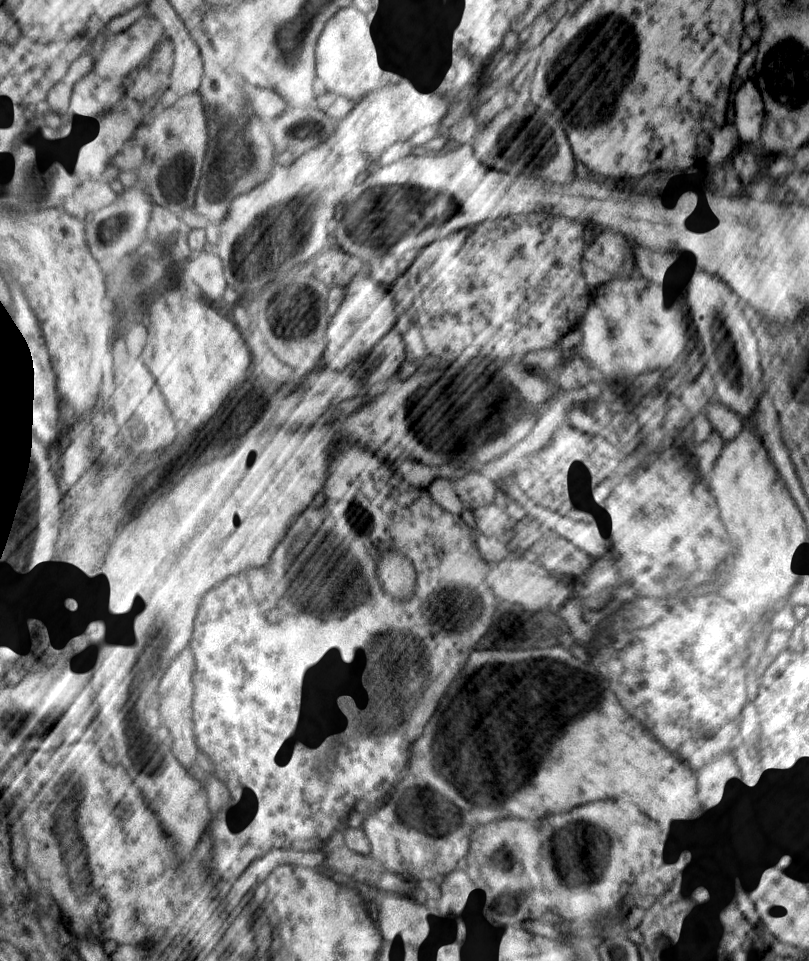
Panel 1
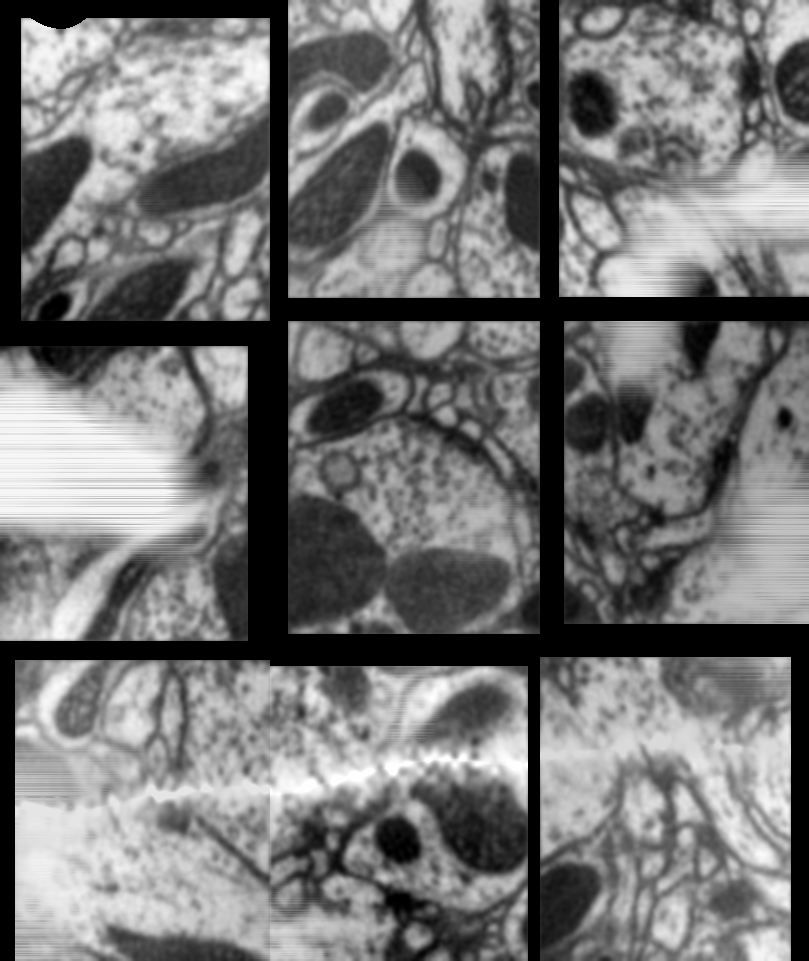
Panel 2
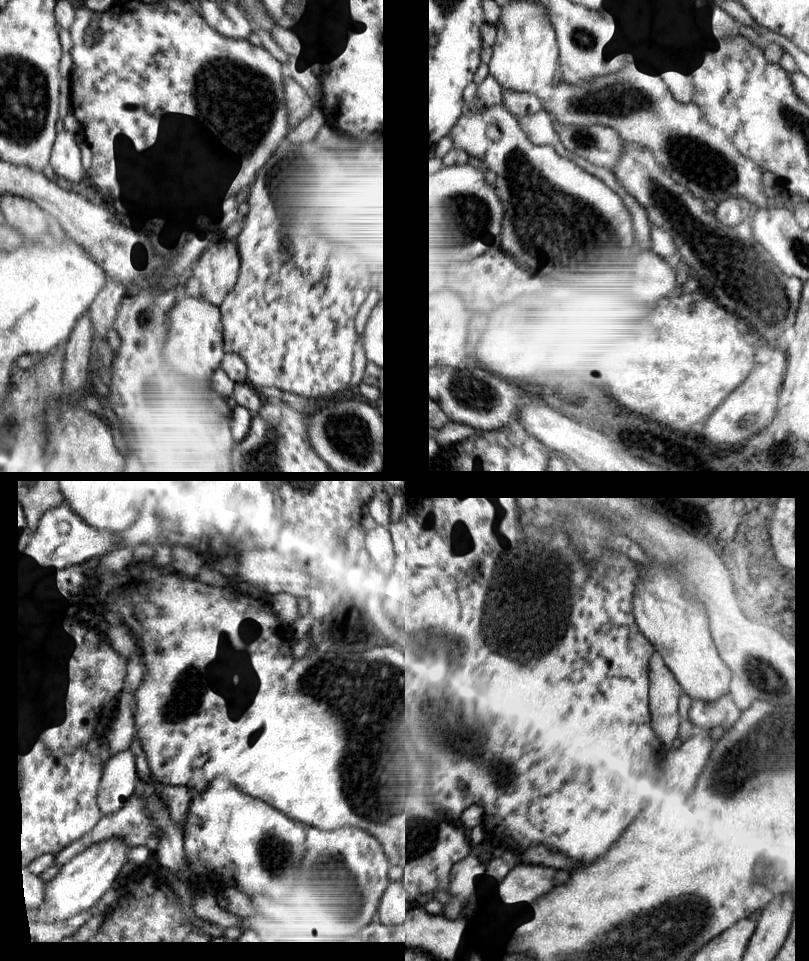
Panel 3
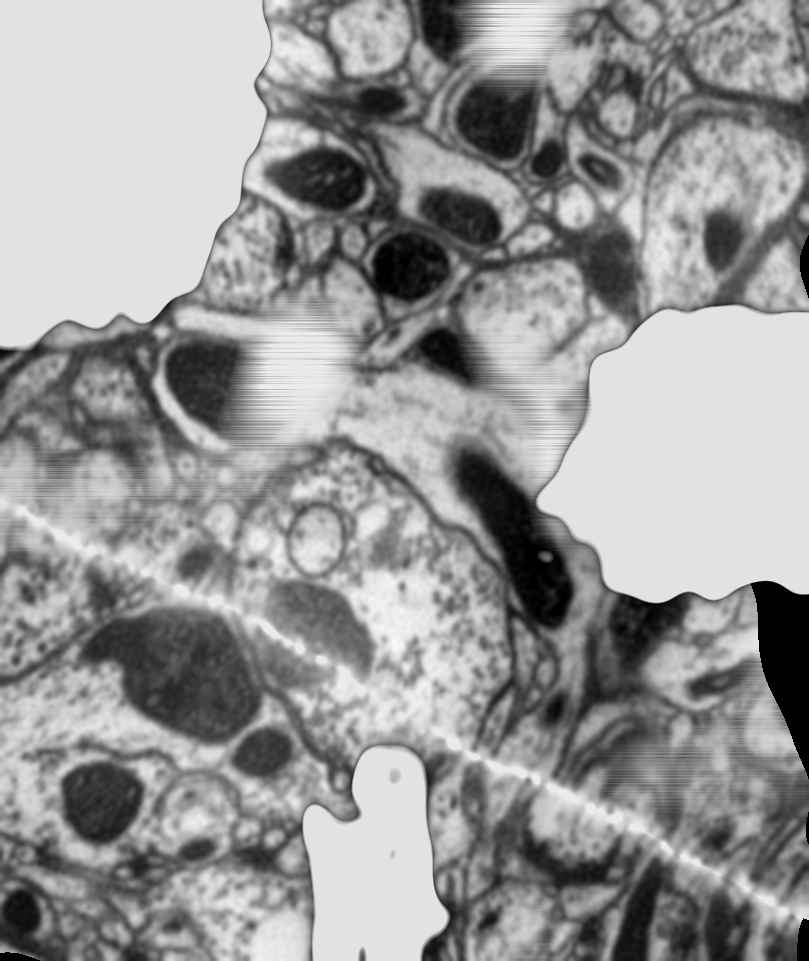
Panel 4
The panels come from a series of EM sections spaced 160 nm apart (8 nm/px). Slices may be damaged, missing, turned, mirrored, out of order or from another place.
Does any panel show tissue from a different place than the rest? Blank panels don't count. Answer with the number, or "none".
none

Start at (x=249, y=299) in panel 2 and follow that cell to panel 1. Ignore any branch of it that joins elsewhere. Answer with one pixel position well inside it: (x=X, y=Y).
(x=208, y=274)

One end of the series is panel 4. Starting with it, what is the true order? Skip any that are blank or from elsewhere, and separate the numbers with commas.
4, 1, 3, 2

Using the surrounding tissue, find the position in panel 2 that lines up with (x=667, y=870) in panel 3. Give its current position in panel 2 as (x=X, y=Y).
(x=197, y=911)

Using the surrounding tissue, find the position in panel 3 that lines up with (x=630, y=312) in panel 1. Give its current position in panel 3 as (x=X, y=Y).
(x=187, y=337)

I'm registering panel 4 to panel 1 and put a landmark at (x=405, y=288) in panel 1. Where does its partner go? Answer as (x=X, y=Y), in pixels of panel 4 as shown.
(x=296, y=259)

